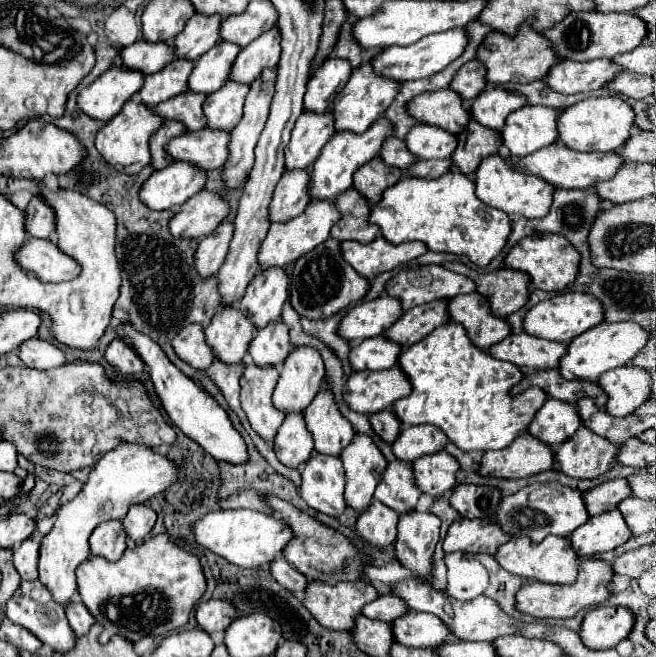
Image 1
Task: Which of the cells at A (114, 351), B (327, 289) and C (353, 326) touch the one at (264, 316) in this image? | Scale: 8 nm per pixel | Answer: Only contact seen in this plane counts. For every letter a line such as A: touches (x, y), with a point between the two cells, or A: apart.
A: apart
B: touches (288, 290)
C: apart

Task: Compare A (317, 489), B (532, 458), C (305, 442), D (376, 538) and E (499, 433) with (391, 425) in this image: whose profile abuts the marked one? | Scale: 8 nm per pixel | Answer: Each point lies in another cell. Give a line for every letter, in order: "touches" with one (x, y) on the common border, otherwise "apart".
A: apart
B: apart
C: apart
D: apart
E: touches (397, 416)

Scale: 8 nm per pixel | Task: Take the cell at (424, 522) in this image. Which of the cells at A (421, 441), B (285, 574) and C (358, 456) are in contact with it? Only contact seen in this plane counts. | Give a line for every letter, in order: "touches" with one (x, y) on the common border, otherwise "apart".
A: apart
B: apart
C: apart

